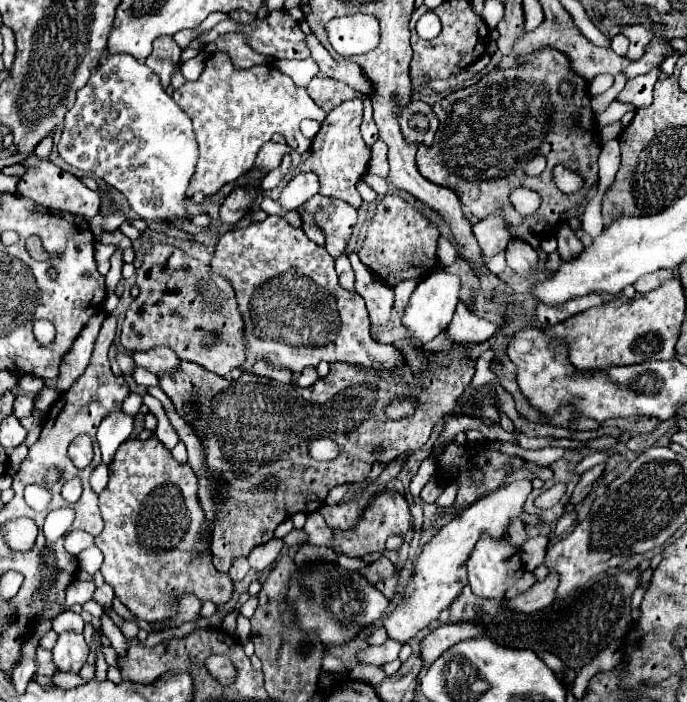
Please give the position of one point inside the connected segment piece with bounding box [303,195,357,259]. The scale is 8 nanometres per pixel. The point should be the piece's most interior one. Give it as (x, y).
(337, 218)

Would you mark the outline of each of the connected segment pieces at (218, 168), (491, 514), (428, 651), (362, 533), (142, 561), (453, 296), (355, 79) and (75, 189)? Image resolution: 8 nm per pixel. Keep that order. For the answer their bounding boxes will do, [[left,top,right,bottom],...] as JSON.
[[173,53,323,197],[383,479,539,643],[421,621,485,667],[333,491,413,557],[95,439,233,621],[401,271,459,345],[307,35,373,95],[17,159,99,219]]

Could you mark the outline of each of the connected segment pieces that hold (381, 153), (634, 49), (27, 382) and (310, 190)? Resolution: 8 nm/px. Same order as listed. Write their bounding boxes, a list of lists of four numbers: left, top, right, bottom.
[[369,139,389,177],[619,23,653,59],[18,375,44,395],[279,173,319,211]]

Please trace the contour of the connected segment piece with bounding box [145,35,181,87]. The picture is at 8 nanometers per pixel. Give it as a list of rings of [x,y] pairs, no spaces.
[[[165,35],[153,41],[153,53],[145,59],[145,63],[161,77],[163,87],[171,83],[171,73],[177,67],[181,57],[181,47],[173,41],[173,37]]]

